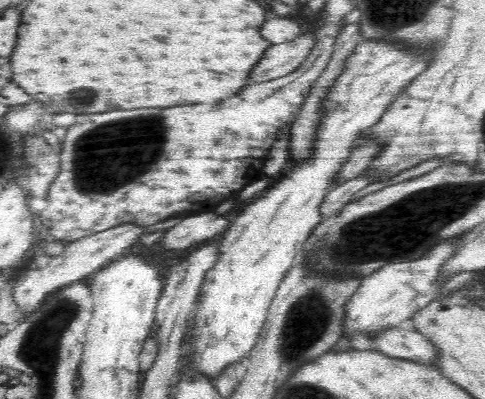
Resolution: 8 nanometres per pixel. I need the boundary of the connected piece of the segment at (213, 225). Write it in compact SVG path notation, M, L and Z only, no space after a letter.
M213 211L195 214L166 230L160 246L180 252L207 238L220 237L229 226L224 215L216 215Z

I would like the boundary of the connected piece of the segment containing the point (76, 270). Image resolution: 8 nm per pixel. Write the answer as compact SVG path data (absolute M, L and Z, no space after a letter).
M122 224L114 226L114 230L104 230L100 234L92 234L88 238L84 237L71 243L65 243L65 250L59 256L52 257L47 267L38 269L26 269L20 276L11 276L14 283L14 300L21 311L21 317L25 317L32 311L38 310L43 304L43 300L62 286L72 284L77 280L88 279L88 274L92 274L104 267L116 256L120 256L126 248L130 248L134 242L144 234L144 226L138 224Z

